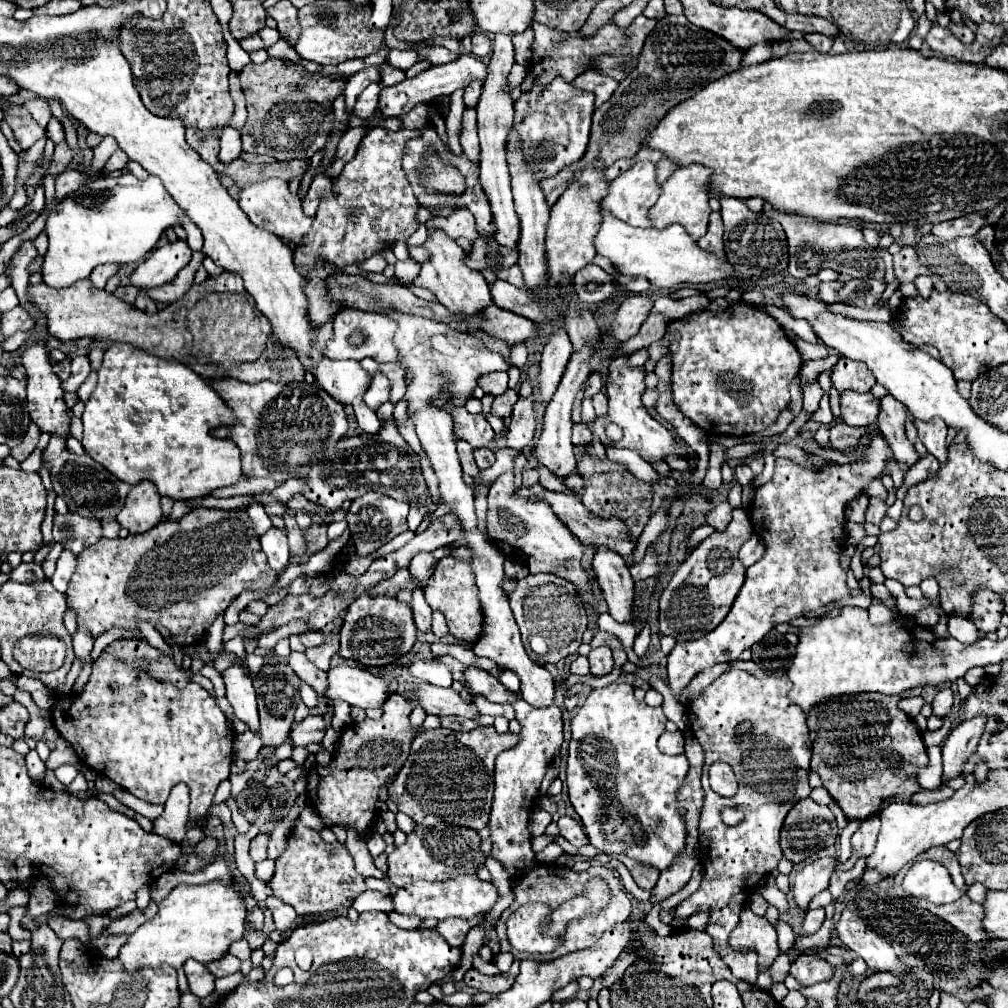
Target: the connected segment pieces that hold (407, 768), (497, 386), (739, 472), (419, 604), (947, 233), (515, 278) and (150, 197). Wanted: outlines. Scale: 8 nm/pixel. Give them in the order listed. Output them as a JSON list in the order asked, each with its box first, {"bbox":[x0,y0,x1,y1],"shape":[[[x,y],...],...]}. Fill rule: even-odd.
[{"bbox":[389,726,519,830],"shape":[[[477,726],[469,732],[453,732],[445,728],[435,730],[421,730],[415,740],[411,742],[411,750],[407,762],[399,770],[395,782],[389,786],[389,800],[393,800],[399,812],[411,816],[419,826],[437,826],[439,822],[455,824],[471,830],[481,830],[487,826],[491,802],[493,802],[493,764],[497,754],[503,750],[515,748],[519,742],[519,734],[505,732],[499,734],[493,726]]]},{"bbox":[479,372,507,394],"shape":[[[495,372],[495,374],[489,374],[489,376],[483,376],[479,380],[479,386],[487,392],[487,394],[503,394],[507,390],[507,372]],[[487,378],[487,384],[483,384],[483,380]]]},{"bbox":[733,464,753,486],"shape":[[[739,464],[739,466],[735,466],[733,472],[735,472],[735,480],[737,480],[741,486],[751,484],[751,480],[753,480],[753,472],[751,472],[751,468],[749,468],[747,464]]]},{"bbox":[411,588,431,632],"shape":[[[421,588],[413,590],[411,610],[413,610],[415,626],[417,626],[421,632],[431,630],[431,608],[429,608],[429,604],[425,602],[425,596],[423,596],[423,590],[421,590]]]},{"bbox":[933,212,987,240],"shape":[[[973,212],[963,218],[953,218],[949,222],[939,222],[933,226],[933,234],[937,234],[943,240],[951,240],[957,236],[975,236],[979,228],[987,224],[987,216],[981,212]]]},{"bbox":[497,266,523,286],"shape":[[[511,266],[511,270],[501,270],[497,274],[497,278],[505,280],[505,282],[509,282],[513,286],[523,286],[523,274],[521,274],[519,266]]]},{"bbox":[43,172,187,286],"shape":[[[123,172],[119,178],[97,178],[83,184],[49,212],[45,226],[49,250],[43,280],[49,286],[71,286],[87,278],[99,264],[137,262],[155,248],[167,228],[181,226],[181,216],[187,212],[179,208],[157,176],[135,180],[131,172]]]}]

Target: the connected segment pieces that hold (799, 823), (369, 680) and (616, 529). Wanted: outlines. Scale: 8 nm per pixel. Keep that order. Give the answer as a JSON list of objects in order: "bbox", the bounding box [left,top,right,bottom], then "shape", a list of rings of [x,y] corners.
[{"bbox":[781,798,837,864],"shape":[[[803,798],[799,802],[795,802],[795,806],[789,810],[785,822],[783,822],[783,830],[781,830],[781,848],[783,848],[783,856],[787,860],[791,860],[793,864],[811,858],[815,852],[825,850],[827,846],[833,846],[837,840],[837,824],[835,824],[835,816],[827,806],[817,804],[811,798]]]},{"bbox":[325,664,387,708],"shape":[[[341,664],[327,672],[325,698],[345,700],[347,704],[359,708],[379,708],[387,700],[385,686],[385,678],[373,676],[365,668],[351,668]]]},{"bbox":[521,484,637,558],"shape":[[[535,484],[531,488],[523,488],[521,494],[527,496],[527,498],[543,498],[551,506],[551,510],[557,514],[557,518],[561,518],[569,526],[569,530],[585,546],[605,546],[609,550],[615,550],[623,558],[629,558],[631,552],[633,552],[633,548],[635,548],[635,544],[637,544],[637,542],[633,542],[633,540],[627,538],[627,530],[623,530],[623,524],[619,520],[603,520],[603,518],[595,518],[593,514],[587,514],[585,506],[579,502],[579,498],[571,496],[569,492],[549,492],[541,484]]]}]

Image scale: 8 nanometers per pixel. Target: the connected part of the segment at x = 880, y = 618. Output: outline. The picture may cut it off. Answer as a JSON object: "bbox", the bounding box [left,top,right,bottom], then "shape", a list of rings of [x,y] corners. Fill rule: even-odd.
{"bbox":[867,604,895,624],"shape":[[[871,604],[867,610],[869,610],[869,622],[871,624],[887,624],[895,618],[895,614],[883,604]]]}

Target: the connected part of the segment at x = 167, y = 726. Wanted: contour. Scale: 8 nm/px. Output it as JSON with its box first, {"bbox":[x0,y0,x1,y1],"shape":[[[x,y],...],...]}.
{"bbox":[51,656,235,820],"shape":[[[103,656],[97,658],[97,664],[93,664],[91,678],[79,694],[55,696],[51,718],[59,734],[75,748],[85,766],[97,770],[99,776],[109,776],[109,780],[117,782],[121,788],[145,802],[165,802],[171,788],[179,782],[185,782],[191,794],[189,820],[207,816],[217,786],[229,778],[235,732],[227,726],[225,714],[217,706],[215,698],[195,682],[189,682],[185,688],[175,688],[149,678],[137,666],[115,662],[111,656]]]}

